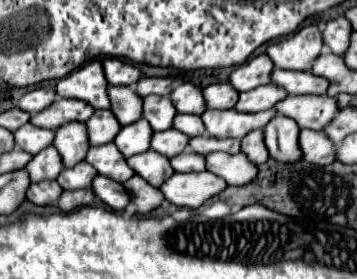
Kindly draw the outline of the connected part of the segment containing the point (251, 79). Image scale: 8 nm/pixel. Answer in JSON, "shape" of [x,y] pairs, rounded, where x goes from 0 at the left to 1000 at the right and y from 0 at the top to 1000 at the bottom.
{"shape":[[[725,194],[703,215],[692,215],[686,229],[664,237],[647,265],[641,265],[641,301],[664,323],[664,330],[686,330],[686,323],[709,323],[720,308],[754,301],[754,272],[765,251],[765,222],[754,215],[748,194]]]}

